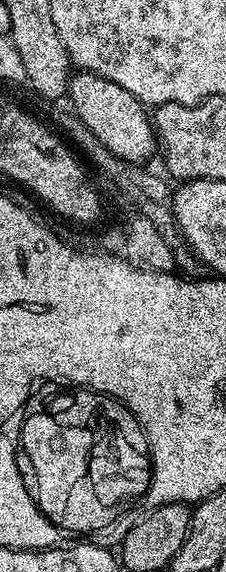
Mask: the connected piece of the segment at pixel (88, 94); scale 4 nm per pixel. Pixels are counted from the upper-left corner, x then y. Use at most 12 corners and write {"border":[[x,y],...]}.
{"border":[[76,71],[70,111],[117,158],[157,152],[148,109],[129,90]]}

